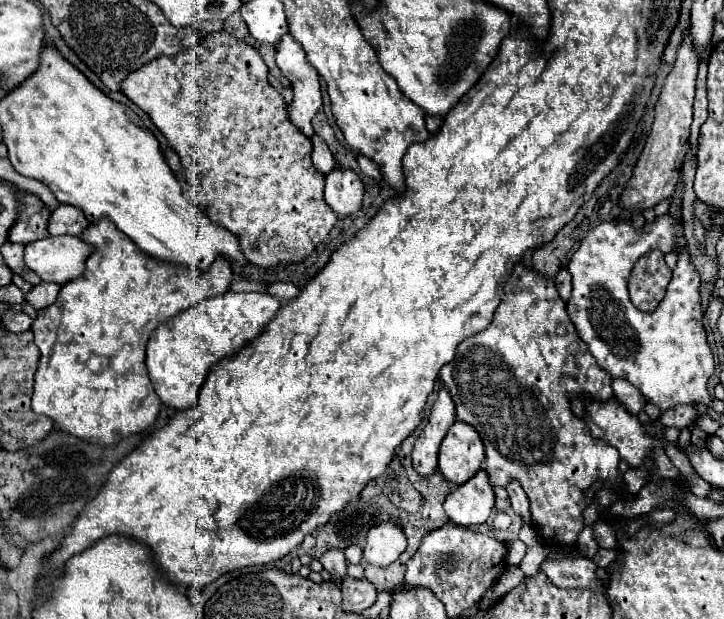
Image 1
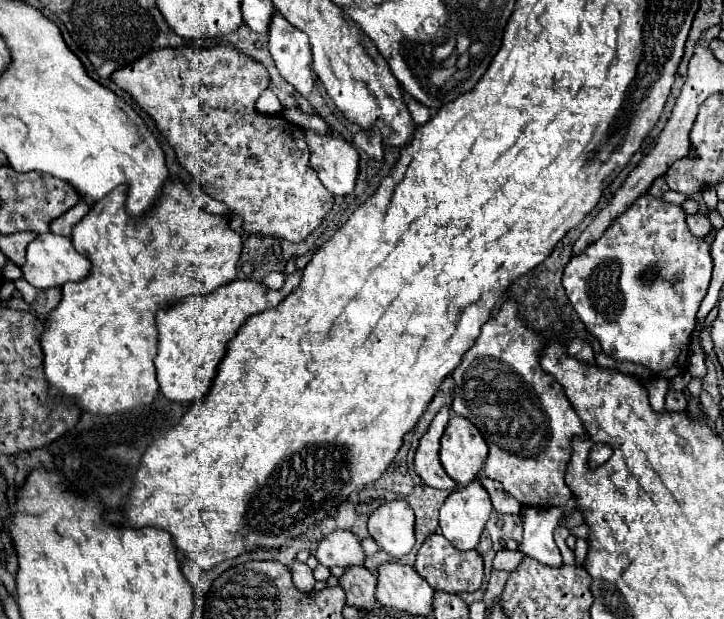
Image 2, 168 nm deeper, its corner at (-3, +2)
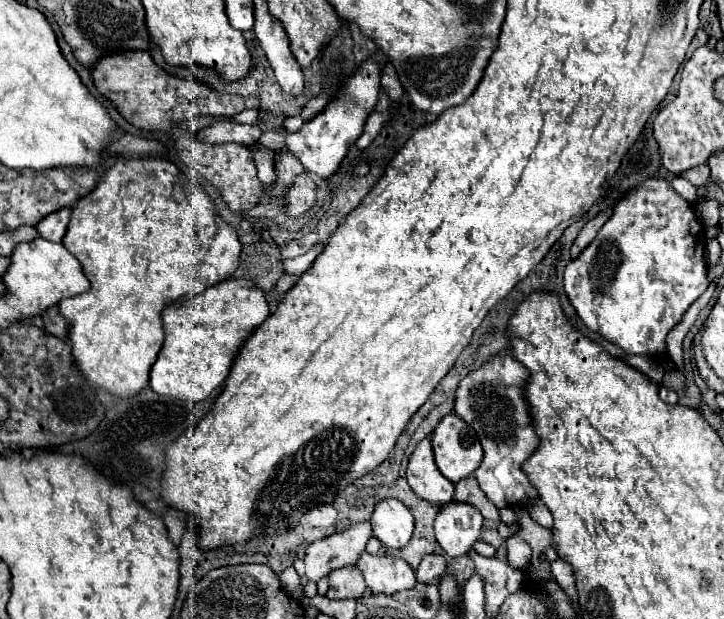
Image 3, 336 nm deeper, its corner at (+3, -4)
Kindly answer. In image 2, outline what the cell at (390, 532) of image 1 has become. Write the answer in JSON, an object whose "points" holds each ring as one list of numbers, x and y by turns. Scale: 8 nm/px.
{"points":[[403,499,387,501,379,505,369,517,369,535,391,557,399,559,407,555,415,545,413,535,413,509]]}

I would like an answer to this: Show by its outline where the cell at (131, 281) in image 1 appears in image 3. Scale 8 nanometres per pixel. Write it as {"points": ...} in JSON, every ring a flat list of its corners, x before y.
{"points":[[117,159,117,163,107,171,105,179,85,197,81,199,75,207,73,207,73,215,69,221,69,229,63,237,63,245,79,259,79,263,83,265,83,271,87,275,87,279,91,281,91,289,83,295,71,297,71,299,63,299,59,303,61,307,61,317,69,323,69,333,67,333,67,343,71,345,71,357,75,367,79,369,79,375,85,379,85,383,93,385,93,387,101,387,107,393,111,393,113,397,119,399,129,399,137,393,141,393,147,387,147,379,149,379,149,371,151,365,157,359,157,353,163,345,163,325,161,325,161,311,171,303,177,301,181,297,195,297,199,293,203,293,207,287,213,287,225,279,229,279,233,275,233,271,239,265,239,253,241,253,241,243,237,239,237,233,231,225,227,225,213,209,211,199,207,197,207,193,195,185,187,175,183,175,173,163,163,161,163,159]]}

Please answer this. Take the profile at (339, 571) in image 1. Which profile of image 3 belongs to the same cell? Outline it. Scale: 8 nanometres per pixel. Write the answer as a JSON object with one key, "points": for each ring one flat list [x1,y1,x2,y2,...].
{"points":[[365,521,349,527,343,533,335,533,311,543,305,551,307,579,319,581,321,577,327,577,331,571,339,567,357,565,369,537,371,527,369,521]]}

